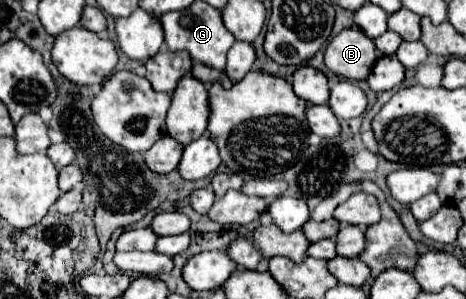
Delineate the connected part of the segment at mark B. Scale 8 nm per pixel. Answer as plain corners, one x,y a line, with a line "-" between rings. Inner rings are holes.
357,26
341,30
325,48
325,66
347,80
367,80
377,58
373,40
361,34

